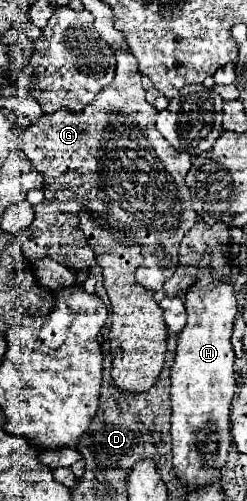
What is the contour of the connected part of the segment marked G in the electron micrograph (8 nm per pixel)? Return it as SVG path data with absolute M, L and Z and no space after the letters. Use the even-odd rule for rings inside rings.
M115 52L115 58L117 68L113 82L105 86L97 94L97 98L83 108L83 112L59 110L53 114L43 114L35 124L31 124L23 132L21 146L27 158L35 164L37 172L41 172L45 178L43 186L45 200L35 204L35 222L27 230L17 234L17 240L29 262L53 258L55 262L67 266L69 270L90 271L95 264L95 255L83 240L83 234L79 232L79 212L81 208L87 208L95 218L107 220L109 230L137 236L143 254L143 264L141 268L135 270L135 280L139 286L157 292L173 276L177 268L179 244L197 218L197 214L191 208L191 198L185 184L185 174L191 168L191 156L187 152L175 150L157 132L155 128L157 110L145 100L141 74L137 70L133 54Z

